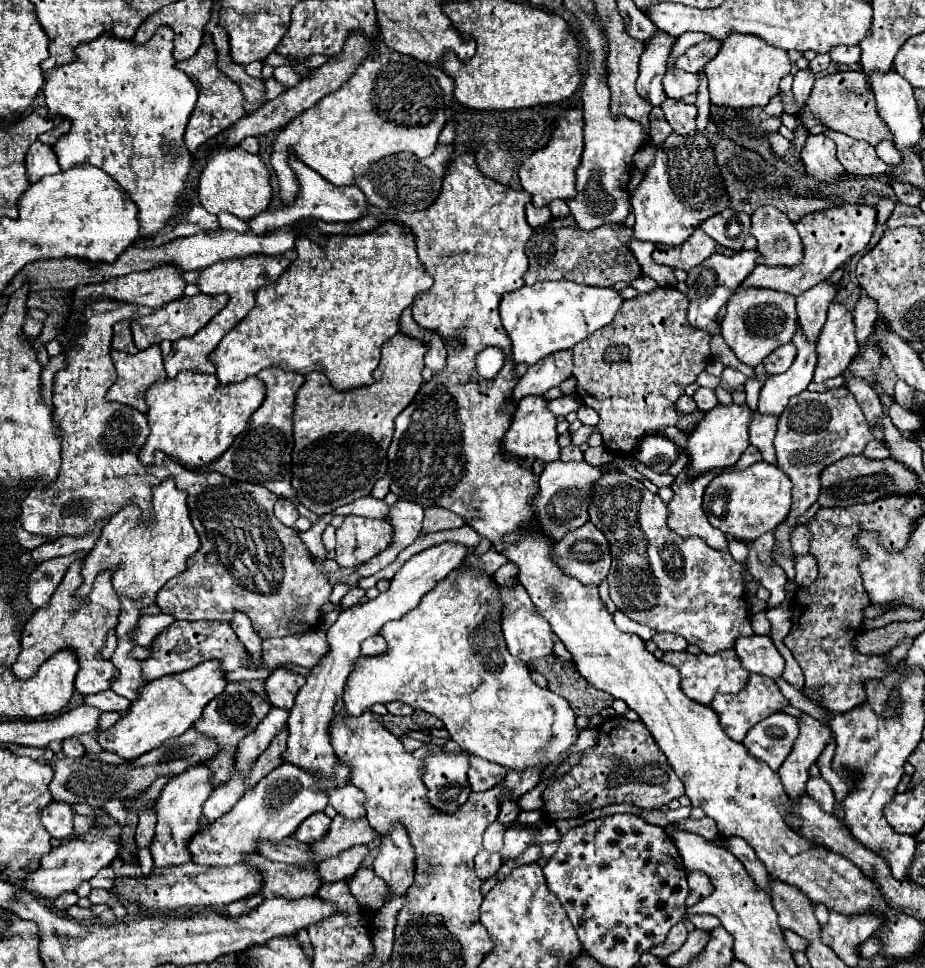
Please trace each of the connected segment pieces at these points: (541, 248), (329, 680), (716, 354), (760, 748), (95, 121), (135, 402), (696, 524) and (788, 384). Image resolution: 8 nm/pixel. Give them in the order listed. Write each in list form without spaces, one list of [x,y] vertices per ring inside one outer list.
[[[572,215],[560,217],[560,225],[550,223],[534,229],[526,245],[530,267],[524,273],[524,283],[534,285],[536,281],[570,279],[584,285],[612,287],[618,281],[632,281],[642,273],[640,263],[636,261],[628,245],[632,239],[632,227],[626,227],[624,223],[602,225],[594,231],[582,231]]]
[[[446,541],[440,545],[428,547],[416,555],[412,555],[402,565],[402,569],[394,575],[392,585],[386,593],[380,593],[376,599],[352,605],[350,609],[342,611],[338,621],[326,631],[328,643],[330,643],[328,657],[324,657],[324,661],[320,661],[320,665],[316,665],[316,669],[312,669],[312,673],[306,679],[306,685],[296,695],[296,705],[290,709],[290,717],[288,717],[290,735],[288,735],[288,747],[282,755],[282,761],[290,763],[290,765],[298,765],[300,769],[316,775],[320,779],[320,787],[328,795],[328,805],[332,805],[346,819],[364,817],[364,805],[362,805],[364,793],[352,783],[338,787],[332,781],[334,767],[336,767],[336,755],[334,755],[334,749],[330,743],[330,721],[332,721],[332,707],[334,707],[336,699],[342,697],[342,691],[344,691],[344,685],[352,671],[352,665],[362,655],[360,643],[368,637],[378,635],[378,631],[384,627],[384,623],[388,623],[392,619],[400,619],[404,613],[414,609],[420,603],[422,595],[426,595],[430,589],[436,587],[436,583],[440,579],[444,579],[450,571],[454,571],[456,567],[462,565],[466,553],[468,553],[468,549],[454,541]]]
[[[719,334],[712,337],[710,349],[712,358],[721,361],[725,366],[731,366],[738,369],[748,378],[755,376],[755,369],[743,364],[736,358],[733,351],[725,343],[722,335]]]
[[[774,713],[748,731],[744,747],[750,755],[764,761],[772,771],[778,771],[784,759],[790,755],[796,739],[798,719],[786,713]]]
[[[160,27],[144,45],[100,35],[76,49],[74,63],[50,69],[44,85],[48,111],[72,121],[72,129],[52,145],[60,169],[90,163],[108,173],[138,207],[142,237],[172,225],[190,171],[184,129],[198,91],[192,79],[176,69],[172,39],[168,27]]]
[[[152,345],[146,351],[138,351],[136,355],[128,355],[124,351],[112,351],[112,361],[116,365],[118,379],[108,389],[106,399],[148,413],[144,395],[156,381],[164,381],[166,377],[160,347]]]
[[[686,469],[674,477],[674,483],[670,485],[674,491],[670,505],[670,517],[668,525],[672,531],[676,531],[680,537],[690,537],[698,535],[702,537],[712,549],[726,551],[728,549],[728,539],[722,531],[712,527],[706,519],[706,513],[702,511],[702,495],[708,483],[722,473],[720,469],[702,473],[700,477],[688,477]]]
[[[802,331],[794,335],[792,343],[798,349],[798,355],[792,363],[792,367],[782,373],[782,375],[772,375],[764,383],[760,391],[760,403],[758,403],[758,413],[760,415],[774,415],[780,417],[784,407],[788,405],[788,399],[792,395],[802,393],[808,383],[812,381],[812,373],[816,367],[816,345],[814,341],[808,341]]]

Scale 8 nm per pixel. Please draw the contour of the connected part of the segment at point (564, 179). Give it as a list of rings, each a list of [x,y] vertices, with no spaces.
[[[568,109],[558,115],[552,137],[546,147],[538,149],[520,167],[520,185],[532,195],[532,205],[542,207],[554,199],[572,199],[576,195],[576,169],[584,151],[584,123],[580,109]]]

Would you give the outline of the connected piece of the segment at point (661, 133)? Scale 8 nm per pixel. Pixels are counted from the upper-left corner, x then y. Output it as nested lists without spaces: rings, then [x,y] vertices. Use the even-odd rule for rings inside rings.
[[[654,107],[654,109],[650,111],[649,120],[650,141],[655,146],[662,145],[662,143],[664,143],[664,139],[668,137],[668,133],[672,133],[670,123],[666,121],[666,117],[664,117],[664,113],[662,113],[662,109],[660,109],[660,107]]]

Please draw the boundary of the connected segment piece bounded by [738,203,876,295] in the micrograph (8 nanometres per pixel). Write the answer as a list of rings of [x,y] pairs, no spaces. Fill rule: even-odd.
[[[844,203],[844,205],[834,205],[830,209],[808,213],[796,223],[800,239],[804,243],[802,263],[796,267],[756,265],[750,277],[744,283],[740,283],[738,291],[748,287],[758,287],[758,289],[774,289],[790,295],[800,295],[806,289],[826,281],[832,275],[832,271],[844,265],[852,255],[862,251],[868,245],[874,227],[876,227],[876,207],[862,203]]]

